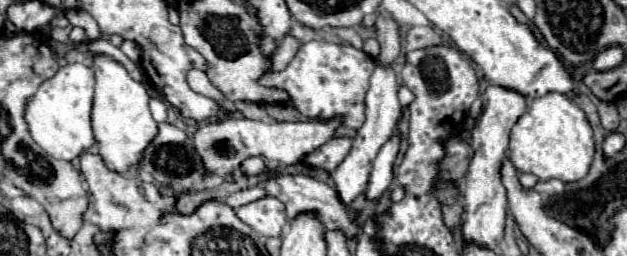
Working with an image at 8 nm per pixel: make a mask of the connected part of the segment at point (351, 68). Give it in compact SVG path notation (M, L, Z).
M310 41L304 43L290 65L272 75L262 75L260 85L280 87L290 95L290 105L308 117L338 119L344 127L358 129L364 123L364 97L370 85L370 75L376 63L364 51L354 49L352 45L338 45L328 41Z

